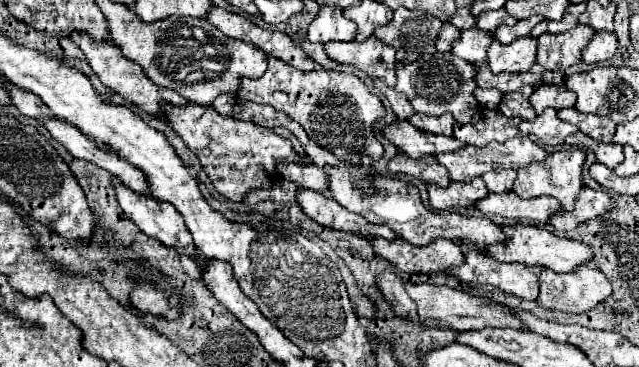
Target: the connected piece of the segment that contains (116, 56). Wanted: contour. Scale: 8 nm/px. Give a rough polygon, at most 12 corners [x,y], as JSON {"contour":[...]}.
{"contour":[[72,37],[96,77],[144,113],[160,117],[162,105],[188,105],[158,89],[142,69],[106,41]]}

